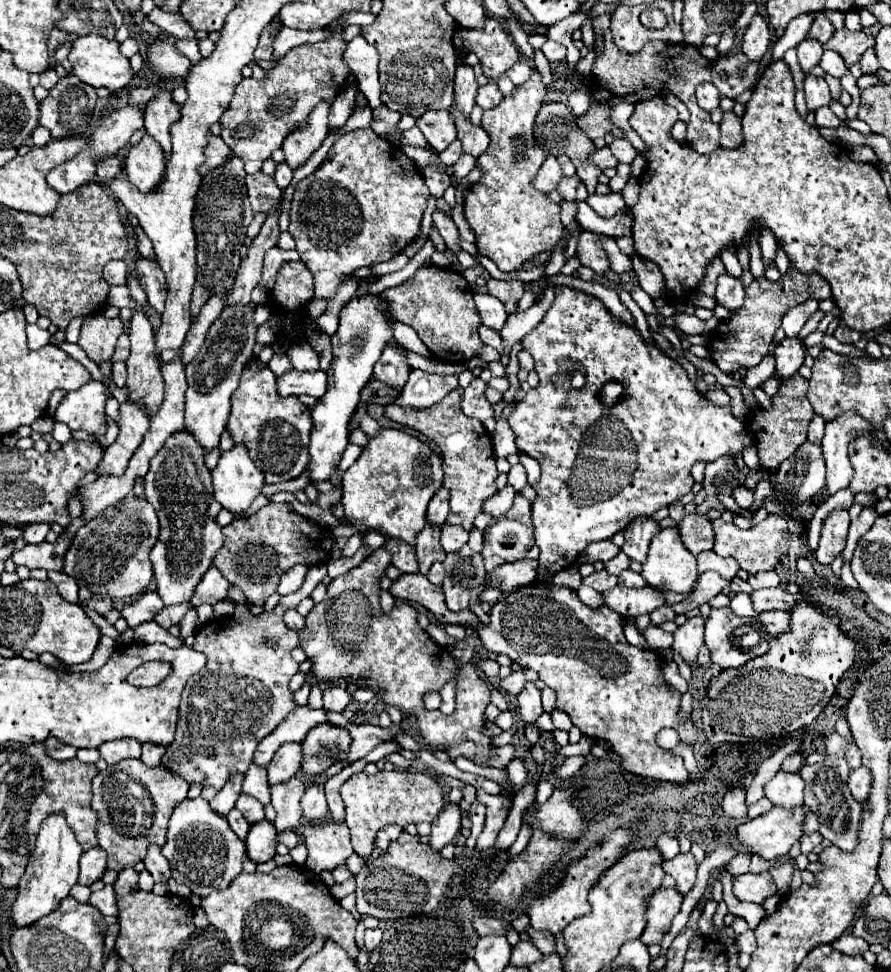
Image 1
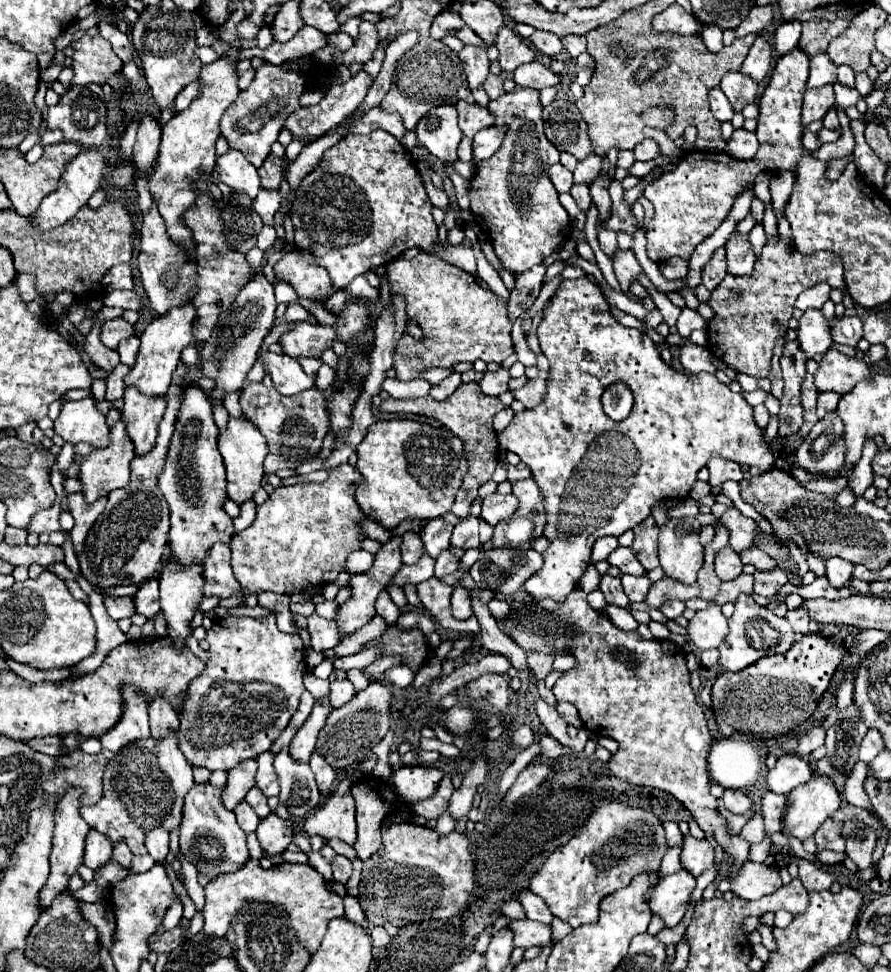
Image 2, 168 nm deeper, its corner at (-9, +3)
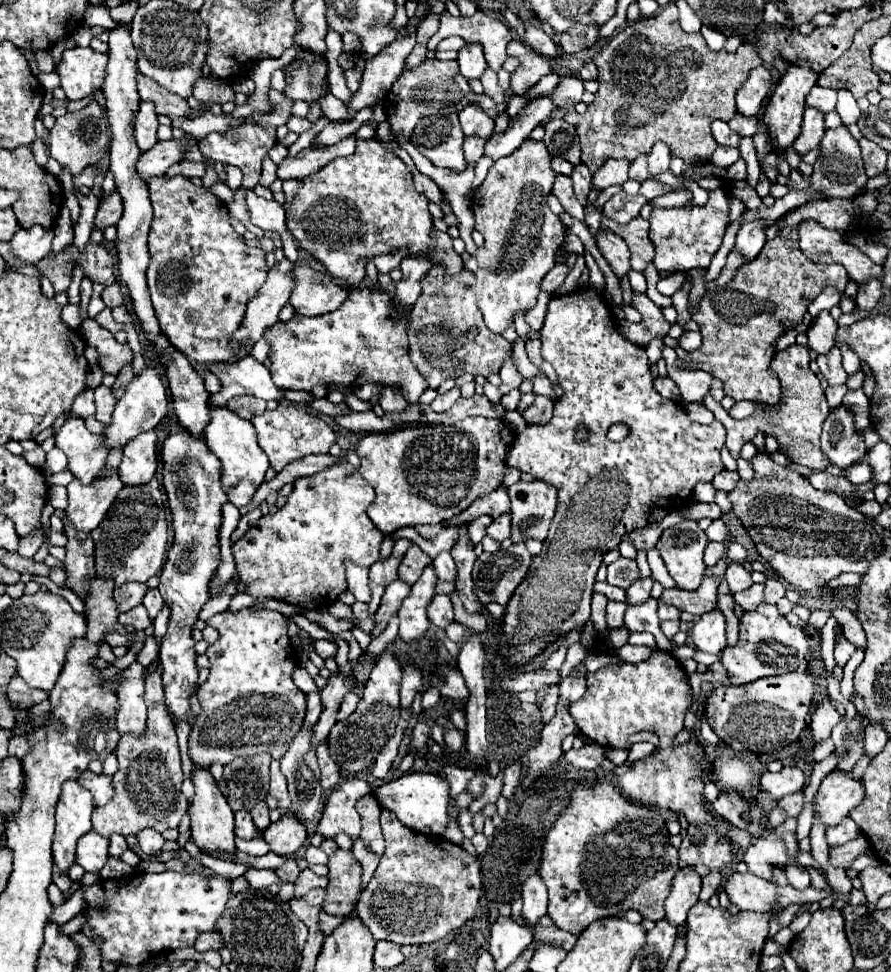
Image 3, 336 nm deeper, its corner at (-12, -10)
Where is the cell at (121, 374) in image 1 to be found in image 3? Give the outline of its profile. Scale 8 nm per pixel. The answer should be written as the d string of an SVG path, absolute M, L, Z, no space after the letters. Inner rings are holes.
M98 386L94 390L94 402L96 402L96 420L108 424L116 406L116 398L112 396L112 390L106 386Z

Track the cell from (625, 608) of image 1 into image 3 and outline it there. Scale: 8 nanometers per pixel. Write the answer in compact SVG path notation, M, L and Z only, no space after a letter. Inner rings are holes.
M704 576L702 584L688 592L680 588L664 590L662 600L666 604L674 604L682 612L690 612L694 616L702 616L706 612L712 612L716 608L716 596L718 596L718 584L720 580L714 576Z

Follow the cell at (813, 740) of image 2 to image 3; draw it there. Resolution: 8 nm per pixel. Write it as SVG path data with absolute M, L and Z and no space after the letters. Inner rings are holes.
M824 698L816 704L814 708L814 714L812 714L812 722L810 722L810 728L812 728L812 736L816 742L820 740L826 740L830 736L830 730L842 720L840 712L834 708L832 700L830 698Z

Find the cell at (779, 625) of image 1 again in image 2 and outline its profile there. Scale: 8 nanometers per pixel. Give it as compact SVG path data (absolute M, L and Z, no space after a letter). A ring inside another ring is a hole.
M795 609L795 611L787 611L785 619L791 623L793 631L797 633L807 633L809 631L809 617L803 609Z

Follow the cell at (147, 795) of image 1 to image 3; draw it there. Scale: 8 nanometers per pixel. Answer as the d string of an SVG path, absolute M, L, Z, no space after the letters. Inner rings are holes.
M152 704L148 708L144 734L140 738L132 734L122 736L114 754L118 758L118 772L112 776L114 798L104 806L94 808L92 830L110 838L114 832L128 836L138 834L138 830L144 828L156 828L158 832L176 828L188 810L188 802L180 792L184 772L180 768L176 728L170 726L168 710L162 704Z

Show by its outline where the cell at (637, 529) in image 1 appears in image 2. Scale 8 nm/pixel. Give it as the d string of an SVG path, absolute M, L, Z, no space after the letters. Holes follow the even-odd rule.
M635 527L635 541L631 545L635 557L641 561L645 571L659 567L659 557L657 557L657 533L659 527Z

